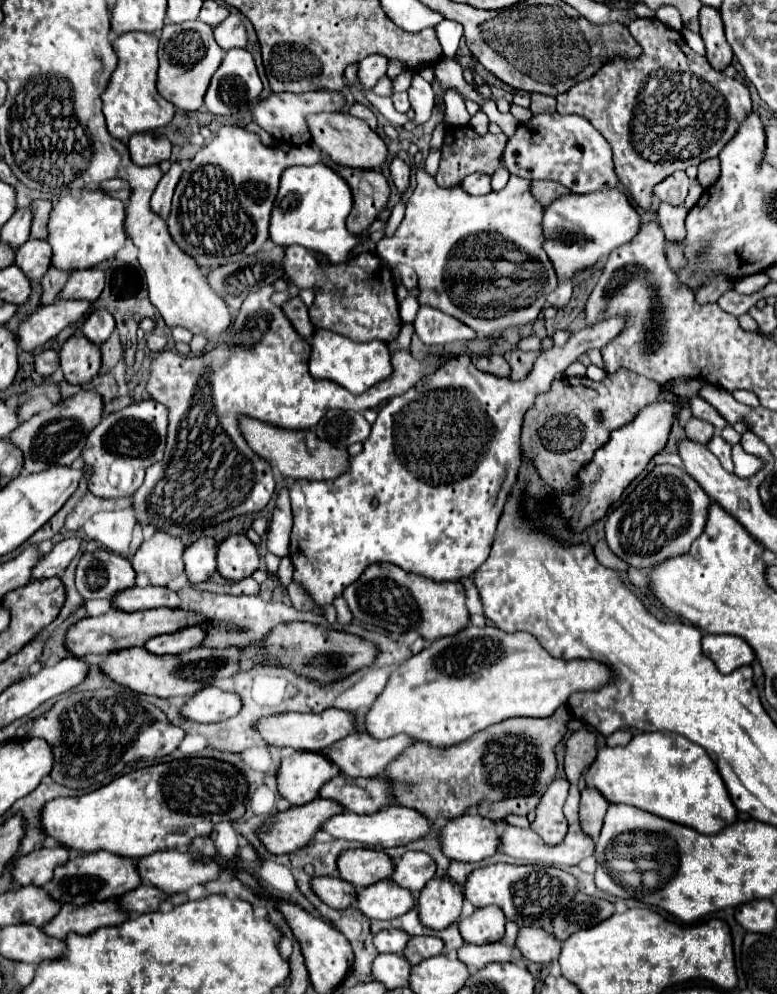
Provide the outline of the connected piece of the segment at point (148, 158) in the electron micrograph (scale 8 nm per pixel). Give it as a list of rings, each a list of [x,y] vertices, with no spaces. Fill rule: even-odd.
[[[138,133],[132,135],[130,143],[128,143],[132,161],[136,165],[156,165],[164,159],[170,159],[170,151],[172,151],[172,143],[166,137],[158,137],[152,133]]]

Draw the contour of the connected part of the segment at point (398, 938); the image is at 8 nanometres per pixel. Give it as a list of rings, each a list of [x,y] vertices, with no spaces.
[[[390,929],[390,931],[380,931],[374,939],[374,945],[380,953],[396,953],[402,955],[406,945],[410,941],[410,935],[400,929]]]

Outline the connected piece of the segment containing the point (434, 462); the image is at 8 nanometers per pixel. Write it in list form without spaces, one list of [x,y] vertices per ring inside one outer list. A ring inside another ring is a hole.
[[[616,317],[616,319],[608,319],[608,321],[602,321],[602,323],[594,325],[594,327],[586,327],[582,331],[574,333],[564,347],[554,347],[550,351],[542,351],[542,355],[536,359],[532,371],[524,379],[520,379],[520,381],[514,381],[510,377],[496,377],[496,375],[490,375],[486,371],[480,371],[470,361],[470,357],[458,355],[458,357],[452,357],[450,361],[446,361],[434,373],[424,375],[418,381],[418,385],[414,385],[412,389],[408,389],[404,395],[398,395],[398,397],[390,399],[378,411],[378,419],[372,425],[370,439],[364,441],[364,447],[362,447],[360,455],[350,457],[348,471],[344,471],[336,479],[328,479],[328,481],[306,481],[306,479],[302,479],[302,481],[296,481],[290,487],[290,501],[292,501],[292,515],[294,515],[294,527],[292,527],[292,539],[290,539],[290,557],[292,557],[292,563],[294,563],[294,581],[302,583],[302,587],[308,591],[308,595],[318,605],[328,605],[350,583],[354,583],[370,563],[378,563],[378,561],[394,563],[394,565],[402,567],[404,571],[410,571],[410,573],[428,577],[428,579],[432,579],[436,583],[442,583],[442,581],[460,581],[462,577],[470,577],[488,559],[488,553],[492,549],[494,533],[496,533],[496,525],[498,525],[498,517],[500,517],[500,511],[496,509],[498,493],[500,493],[500,489],[502,489],[502,485],[506,481],[508,483],[516,481],[518,469],[522,465],[522,455],[520,455],[520,427],[522,427],[524,413],[534,405],[534,401],[536,401],[538,395],[550,391],[550,385],[556,379],[556,375],[562,375],[568,369],[568,365],[572,365],[586,349],[592,349],[592,347],[600,349],[602,345],[606,345],[610,339],[614,339],[614,335],[620,333],[622,327],[624,327],[624,319]],[[374,499],[378,499],[378,505],[376,507],[372,507],[372,501]]]

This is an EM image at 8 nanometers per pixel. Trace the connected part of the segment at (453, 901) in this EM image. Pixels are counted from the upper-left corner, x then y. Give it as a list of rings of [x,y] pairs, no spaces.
[[[436,877],[420,891],[418,913],[420,921],[430,929],[446,929],[460,917],[464,893],[450,877]]]

